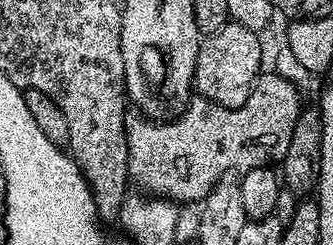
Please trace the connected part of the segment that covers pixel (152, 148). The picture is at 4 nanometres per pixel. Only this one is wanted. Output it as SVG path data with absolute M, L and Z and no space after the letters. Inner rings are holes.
M275 73L261 74L256 82L252 85L252 93L248 100L241 107L223 107L217 103L212 103L209 99L199 97L193 98L191 102L185 106L184 110L179 112L175 117L169 118L167 121L157 121L147 118L139 113L128 113L124 116L124 132L126 133L126 149L128 150L128 178L133 184L136 183L137 188L143 189L147 194L162 199L171 199L177 205L185 205L184 203L199 204L214 189L214 185L220 182L221 178L229 173L243 173L252 167L266 167L276 165L287 153L290 144L290 137L293 136L295 122L302 110L300 103L301 92L290 81L286 81L286 77Z

